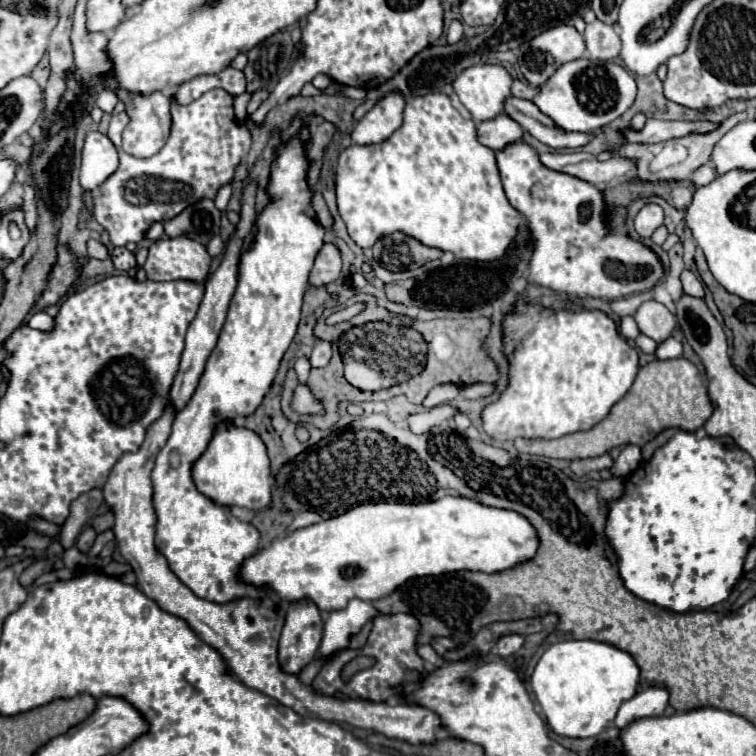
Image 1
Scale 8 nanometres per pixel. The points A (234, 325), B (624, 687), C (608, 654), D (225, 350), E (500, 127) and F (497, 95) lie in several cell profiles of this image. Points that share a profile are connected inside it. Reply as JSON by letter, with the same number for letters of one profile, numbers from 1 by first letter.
{"A":1,"B":2,"C":2,"D":1,"E":3,"F":4}

